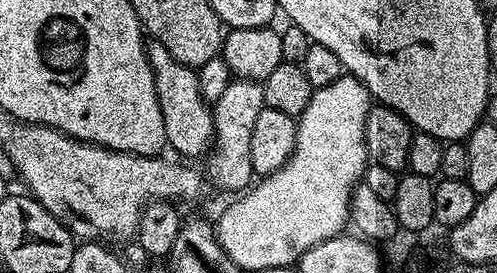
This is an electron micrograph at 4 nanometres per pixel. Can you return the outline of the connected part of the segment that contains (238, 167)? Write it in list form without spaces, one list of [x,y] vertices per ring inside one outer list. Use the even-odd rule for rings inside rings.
[[[232,79],[231,85],[222,92],[221,98],[217,98],[211,108],[215,138],[205,156],[205,176],[210,183],[212,180],[217,187],[224,188],[227,192],[235,192],[231,194],[242,193],[252,183],[249,145],[257,114],[261,114],[263,108],[263,85],[258,80]]]

